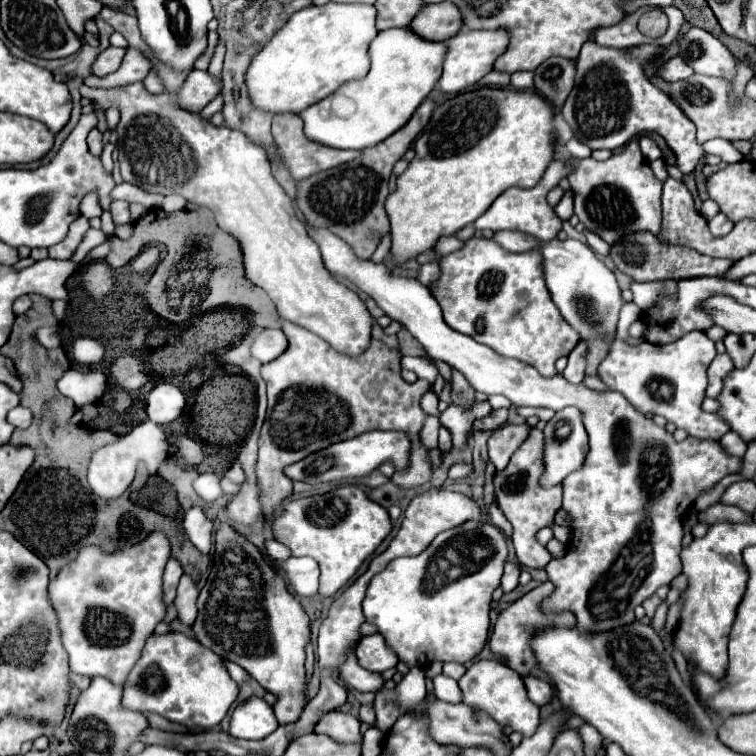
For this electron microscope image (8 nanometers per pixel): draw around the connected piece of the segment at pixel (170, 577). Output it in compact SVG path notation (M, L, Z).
M170 558L168 564L166 564L166 570L164 570L164 602L166 604L174 602L176 586L178 586L178 580L182 578L182 574L184 574L182 564L178 560Z

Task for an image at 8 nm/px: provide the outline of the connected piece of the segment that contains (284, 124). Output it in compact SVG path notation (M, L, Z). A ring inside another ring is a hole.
M278 114L272 122L272 136L282 152L284 164L294 180L314 176L314 140L308 140L302 130L302 118L294 114Z

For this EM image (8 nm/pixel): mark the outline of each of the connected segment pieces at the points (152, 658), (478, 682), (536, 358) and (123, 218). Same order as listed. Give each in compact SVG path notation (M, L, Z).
M182 632L150 634L130 676L126 678L122 706L134 712L156 712L170 722L210 730L222 722L238 696L238 684L226 672L218 654L202 648Z
M478 660L460 678L460 688L464 692L464 702L476 710L486 712L498 724L510 726L524 736L532 736L540 724L540 708L526 696L524 680L518 672L502 664L500 660Z
M470 238L460 250L446 254L440 260L440 278L434 284L430 284L430 292L442 306L444 320L450 328L466 336L472 336L476 342L484 346L490 346L500 356L516 358L534 366L542 376L554 376L554 362L560 356L568 356L580 340L578 332L562 318L562 314L550 298L542 272L542 254L538 250L514 254L500 248L492 240Z
M116 200L110 204L110 212L112 212L112 218L114 218L114 224L120 226L120 224L130 224L132 218L130 218L130 204L124 202L124 200Z

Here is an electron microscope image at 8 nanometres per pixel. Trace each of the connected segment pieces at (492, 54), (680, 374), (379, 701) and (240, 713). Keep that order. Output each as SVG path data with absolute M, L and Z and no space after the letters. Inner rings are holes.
M500 28L500 30L478 30L478 32L462 30L456 36L452 36L450 40L446 40L446 44L448 44L448 54L444 58L444 72L438 80L438 88L442 92L458 94L470 86L474 86L476 82L480 82L488 72L492 72L494 60L498 56L502 56L502 52L506 52L506 48L510 44L510 34L504 28Z
M630 302L620 310L616 340L610 346L608 356L598 366L598 378L606 384L608 390L616 390L624 394L630 404L642 414L662 414L668 422L674 422L676 428L686 430L690 436L720 440L730 426L720 420L718 414L708 414L702 410L702 400L706 398L706 370L716 356L714 342L706 336L706 332L688 332L674 344L654 346L654 344L626 344L628 328L632 322L640 318L640 308Z
M410 668L410 672L394 688L380 690L374 700L376 710L376 728L388 732L398 716L406 714L426 698L425 670ZM388 714L388 720L386 720Z
M252 696L234 708L230 720L230 736L242 740L262 740L278 726L280 724L272 712L272 706L268 706L262 698Z

